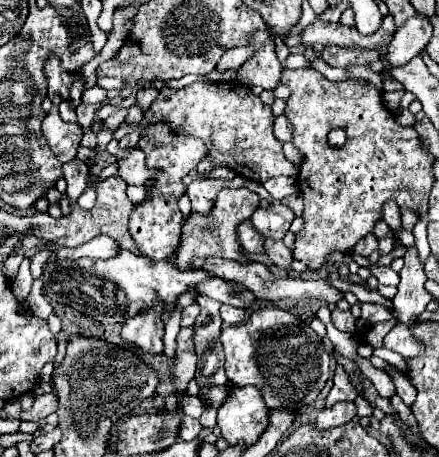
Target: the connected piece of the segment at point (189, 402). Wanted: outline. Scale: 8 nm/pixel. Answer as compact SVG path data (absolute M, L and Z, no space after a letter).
M177 391L175 395L177 395L177 403L181 405L181 413L185 413L185 415L189 415L189 417L193 417L193 419L199 419L201 409L203 409L201 399L191 397L189 393L181 393L181 391Z

